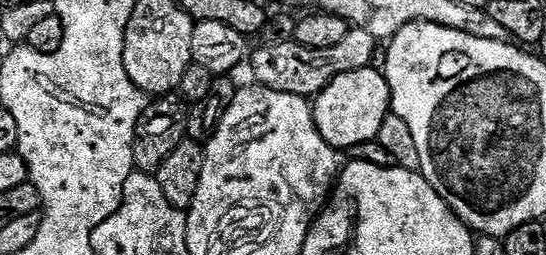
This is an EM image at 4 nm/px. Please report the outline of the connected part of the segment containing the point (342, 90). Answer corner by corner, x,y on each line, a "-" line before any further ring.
364,67
355,69
351,73
339,73
312,100
315,125
334,149
346,149
363,142
376,140
379,129
383,129
383,121
391,113
389,98
389,82
382,72

